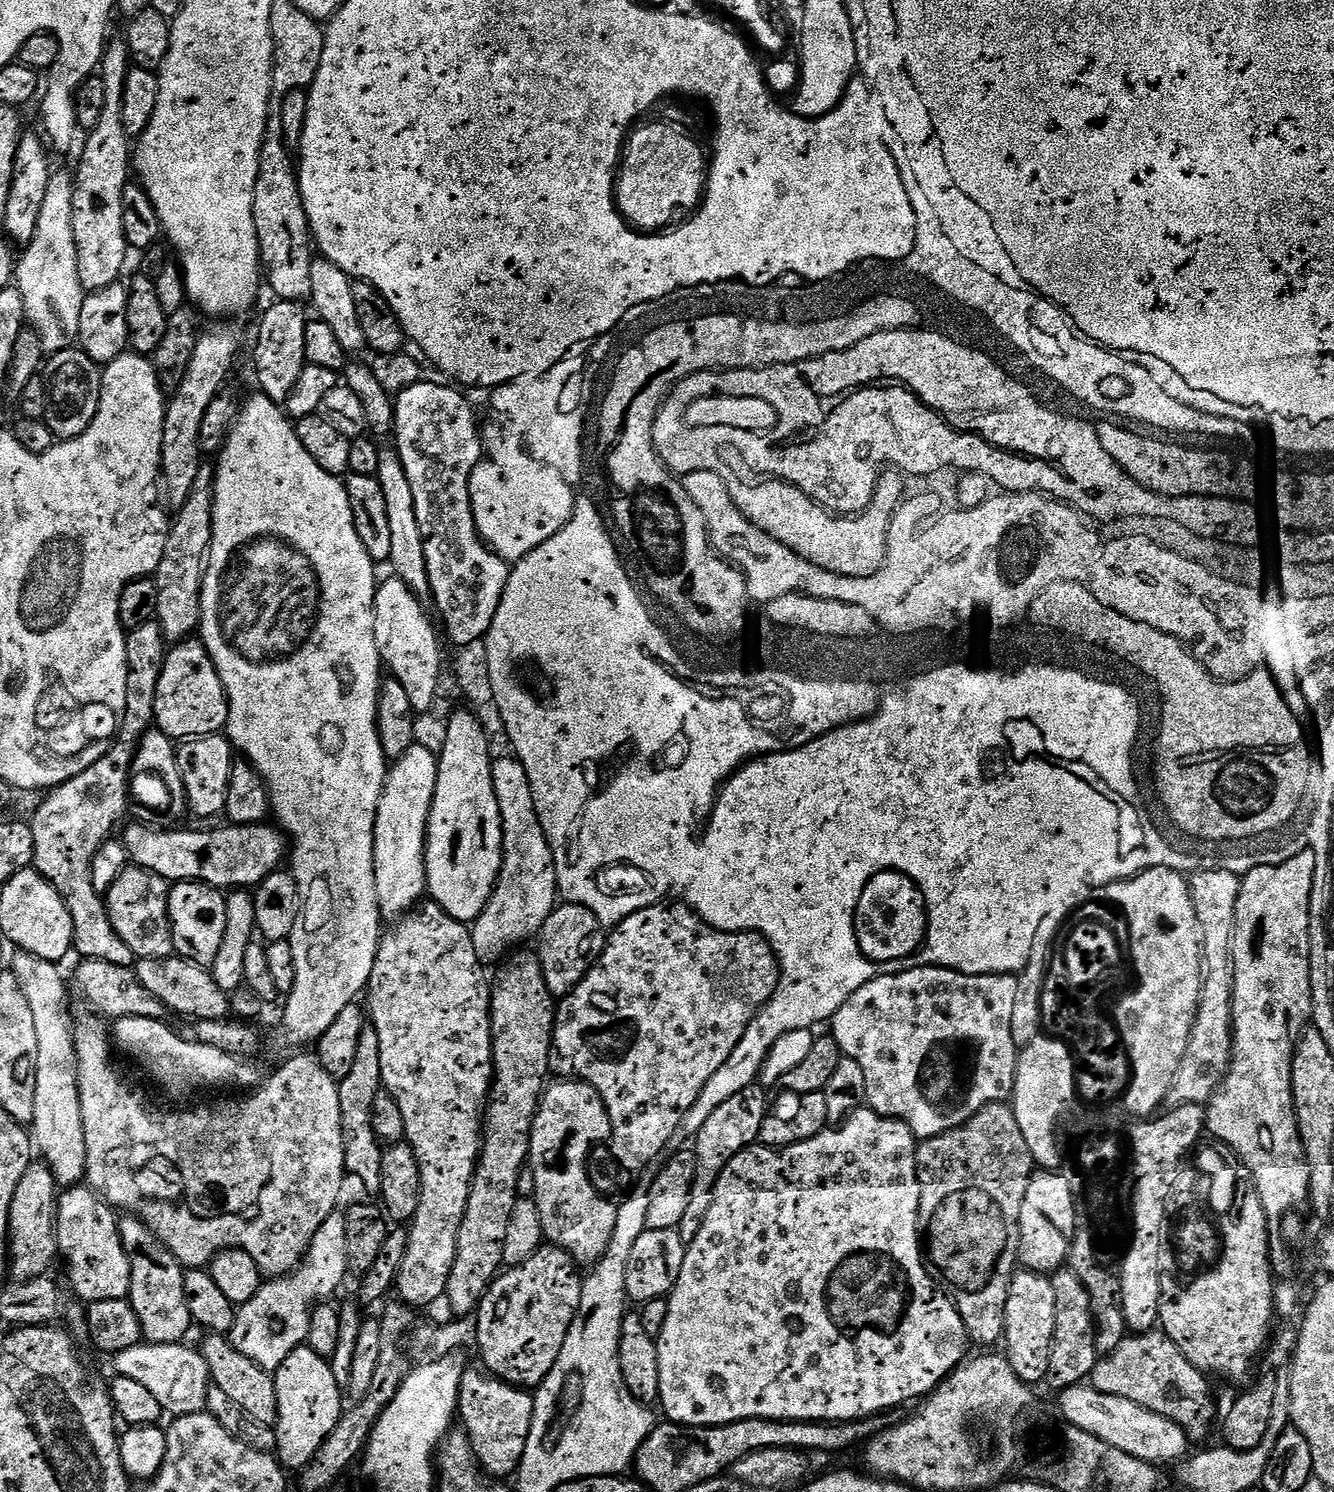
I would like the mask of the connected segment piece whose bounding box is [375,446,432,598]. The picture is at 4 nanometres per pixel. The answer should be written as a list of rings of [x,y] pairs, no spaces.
[[[384,446],[379,451],[375,477],[382,486],[382,495],[386,497],[386,515],[390,518],[390,561],[393,564],[395,579],[402,581],[415,596],[431,597],[432,591],[426,574],[424,539],[418,530],[418,514],[414,510],[414,490],[410,490],[410,478],[406,478],[406,470],[395,447]]]

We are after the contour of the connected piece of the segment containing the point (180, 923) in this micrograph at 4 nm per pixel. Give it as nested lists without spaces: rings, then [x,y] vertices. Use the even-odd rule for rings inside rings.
[[[199,882],[173,883],[168,894],[168,922],[172,927],[175,955],[211,969],[214,958],[218,958],[218,946],[222,946],[222,934],[226,930],[225,893]]]

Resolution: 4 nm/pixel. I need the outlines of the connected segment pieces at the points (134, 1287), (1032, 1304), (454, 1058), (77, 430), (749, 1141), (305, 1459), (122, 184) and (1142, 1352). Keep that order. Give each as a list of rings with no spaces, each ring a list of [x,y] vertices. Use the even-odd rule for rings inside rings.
[[[133,1255],[130,1260],[130,1283],[128,1285],[127,1299],[131,1309],[140,1323],[143,1339],[150,1344],[178,1344],[185,1339],[188,1331],[193,1331],[192,1315],[186,1306],[184,1293],[184,1272],[175,1263],[159,1264],[148,1256]]]
[[[1017,1271],[1012,1277],[1006,1302],[1003,1343],[1008,1343],[1006,1355],[1014,1374],[1029,1386],[1043,1381],[1050,1370],[1050,1350],[1054,1338],[1054,1286],[1047,1275]]]
[[[424,902],[415,910],[407,913],[392,929],[385,931],[380,937],[380,945],[374,958],[374,970],[368,979],[366,997],[368,996],[368,1008],[372,1011],[370,1016],[371,1027],[378,1034],[378,1046],[380,1047],[380,1061],[382,1062],[382,1078],[380,1079],[383,1091],[396,1100],[398,1108],[402,1112],[405,1122],[405,1137],[411,1144],[414,1154],[420,1163],[422,1174],[422,1190],[420,1191],[420,1205],[416,1211],[417,1217],[423,1216],[448,1216],[440,1224],[440,1228],[448,1234],[455,1233],[460,1226],[460,1218],[464,1214],[468,1195],[472,1189],[472,1174],[474,1165],[480,1159],[480,1142],[482,1139],[482,1117],[486,1107],[486,1101],[492,1086],[492,1015],[490,1013],[490,984],[484,980],[485,969],[478,960],[472,941],[472,933],[467,923],[452,919],[446,910],[435,902]]]
[[[73,346],[61,352],[51,353],[46,360],[46,372],[43,377],[47,388],[44,424],[50,426],[57,441],[78,438],[94,422],[94,414],[98,414],[100,401],[100,378],[98,365],[79,347]]]
[[[760,1086],[738,1090],[734,1098],[722,1102],[722,1106],[718,1106],[718,1110],[714,1110],[714,1114],[702,1122],[702,1130],[694,1138],[696,1167],[701,1177],[715,1177],[739,1152],[753,1147],[759,1141],[762,1122],[770,1114],[767,1094],[769,1093]]]
[[[307,1346],[294,1349],[286,1358],[286,1362],[282,1362],[282,1366],[275,1369],[274,1375],[278,1394],[278,1418],[274,1425],[276,1430],[275,1455],[285,1469],[302,1470],[315,1460],[316,1455],[320,1453],[322,1442],[326,1442],[326,1438],[334,1430],[336,1423],[340,1421],[342,1385],[334,1378],[331,1363],[325,1357],[314,1354],[314,1350]]]
[[[123,39],[114,40],[105,47],[104,58],[98,65],[98,75],[106,90],[102,118],[98,118],[98,126],[87,133],[88,141],[80,152],[80,161],[74,167],[72,182],[72,229],[76,243],[78,282],[88,294],[100,292],[117,283],[130,255],[126,234],[122,230],[124,188],[130,183],[130,138],[124,133],[120,117],[122,86],[130,67],[130,57],[127,43]]]
[[[1153,1330],[1126,1336],[1116,1351],[1099,1359],[1090,1384],[1102,1393],[1118,1395],[1165,1416],[1188,1435],[1189,1441],[1196,1442],[1206,1439],[1212,1423],[1218,1420],[1216,1404],[1208,1397],[1208,1380],[1209,1377],[1193,1366],[1163,1331]]]

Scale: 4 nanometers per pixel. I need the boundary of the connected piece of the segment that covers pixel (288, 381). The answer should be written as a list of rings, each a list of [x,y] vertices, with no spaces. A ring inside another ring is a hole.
[[[276,300],[264,312],[260,320],[260,333],[256,336],[256,380],[260,383],[259,391],[276,404],[284,406],[298,383],[306,365],[306,326],[308,320],[299,303],[291,300]]]

